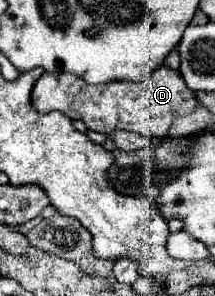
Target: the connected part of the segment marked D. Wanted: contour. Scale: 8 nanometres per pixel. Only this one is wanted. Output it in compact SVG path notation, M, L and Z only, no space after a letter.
M160 66L152 70L142 82L108 82L108 84L86 84L76 74L48 74L34 84L32 90L32 106L40 114L48 114L52 110L62 112L70 120L82 120L88 130L102 132L112 136L118 130L138 132L144 136L166 138L172 122L192 110L198 108L196 96L186 88L184 80L176 70L168 66Z

